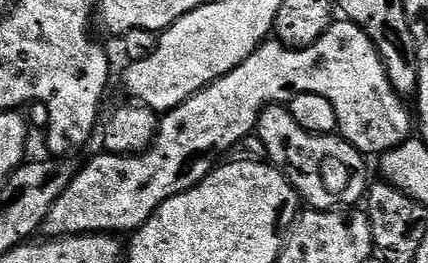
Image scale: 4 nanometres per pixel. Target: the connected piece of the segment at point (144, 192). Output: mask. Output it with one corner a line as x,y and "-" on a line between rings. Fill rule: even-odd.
348,21
334,22
333,26
327,29
327,33
323,33
323,37
319,37
319,41
315,41
309,47
285,47
282,43
276,41
266,41
255,49
255,53
251,53
251,57
247,57
247,61
243,61
243,65
239,65
235,69
231,69
231,73
227,73
223,78
216,79
210,87
203,88
199,93
195,93
187,101
183,101
174,111
166,111
160,116
157,124
157,136
153,138
153,144
141,152
140,155
111,155
108,153
100,153
90,161
86,167
82,166
77,174
73,176
71,182
67,185
67,189
63,189
61,196
51,205
51,209
47,213
43,226
44,233
49,237
64,237
66,235
95,235
98,233
121,233
117,231
125,231
124,233
132,233
146,223
155,213
155,209
159,209
159,205
163,205
163,201
167,201
171,197
175,197
179,193
183,193
187,189
191,189
195,185
199,185
199,181
203,181
208,177
212,161
216,155
224,156
235,145
235,141
239,141
243,137
254,134
257,119
261,116
264,107
274,105
288,104
299,93
319,93
319,97
327,97
327,101
331,101
331,105
335,105
335,117
337,118
337,131
340,138
361,152
366,157
380,157
385,152
395,149
399,144
404,143
410,138
409,131
409,111
405,108
406,100
397,94
396,89
391,85
391,81
387,77
387,69
383,65
383,61
379,57
379,53
375,49
375,45
371,41
371,37
367,37
367,33
362,27
356,27
354,23

